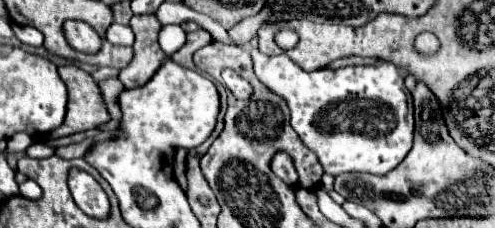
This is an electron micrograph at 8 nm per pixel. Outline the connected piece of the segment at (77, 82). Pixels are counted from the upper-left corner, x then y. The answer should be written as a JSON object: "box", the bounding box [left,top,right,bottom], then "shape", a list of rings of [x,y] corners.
{"box":[51,65,109,137],"shape":[[[63,65],[59,67],[59,75],[69,89],[69,105],[63,125],[51,131],[51,137],[65,137],[95,129],[109,121],[109,113],[101,101],[101,91],[89,73],[75,65]]]}

